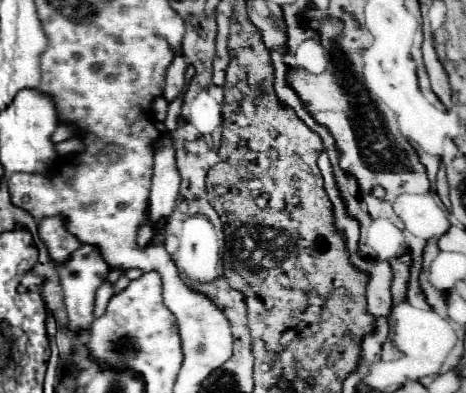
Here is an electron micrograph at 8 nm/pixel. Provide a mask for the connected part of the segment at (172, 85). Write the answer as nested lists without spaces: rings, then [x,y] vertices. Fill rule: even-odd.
[[[177,55],[177,59],[169,67],[167,79],[165,79],[163,97],[167,99],[167,103],[171,103],[173,99],[177,99],[177,95],[183,91],[183,85],[185,85],[185,69],[187,69],[187,65],[185,65],[183,55]]]

